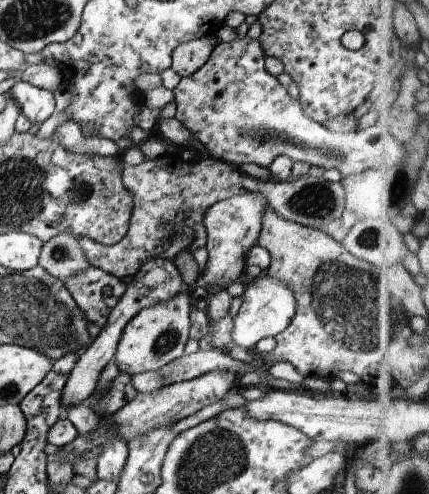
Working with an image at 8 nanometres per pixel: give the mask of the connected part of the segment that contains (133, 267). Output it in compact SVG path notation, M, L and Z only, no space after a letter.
M164 153L159 158L146 159L137 166L126 165L122 169L123 186L131 192L134 203L126 236L115 245L99 244L95 240L83 237L79 239L79 246L85 258L89 260L89 264L119 279L126 276L133 277L149 258L165 257L174 261L175 256L181 250L191 250L193 253L197 248L207 246L207 232L204 226L205 212L212 206L242 192L242 176L243 173L237 167L209 156L202 156L197 161L186 162L181 154Z

